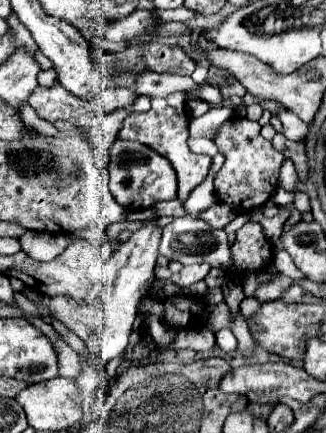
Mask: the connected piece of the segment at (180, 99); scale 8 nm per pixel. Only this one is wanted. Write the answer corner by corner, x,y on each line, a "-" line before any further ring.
169,94
165,98
151,98
151,110
143,112
143,114
129,114
123,120
123,126
117,134
117,140
135,140
141,142
149,148
153,148
155,152
159,152
161,156
165,156
171,166
177,172
177,180
179,180
179,200
183,202
189,196
189,190
193,190
193,186
201,184
209,170
211,170
211,162
213,158
207,154
193,154
189,150
189,130
187,130
187,104
185,104
185,94

